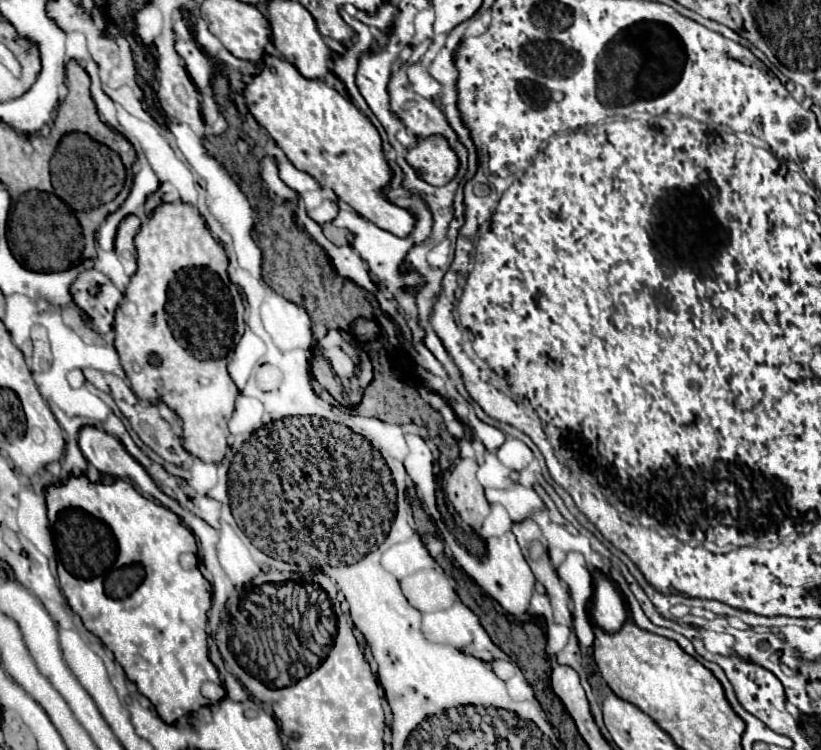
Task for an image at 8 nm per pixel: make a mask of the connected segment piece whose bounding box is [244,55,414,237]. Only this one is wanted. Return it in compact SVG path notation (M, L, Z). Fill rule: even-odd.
M264 55L262 67L256 75L252 75L252 81L244 87L244 99L248 105L248 111L254 115L260 127L266 129L266 133L272 137L272 141L284 151L284 155L292 161L294 167L306 171L312 175L322 187L328 187L336 193L336 197L344 203L348 203L358 215L372 221L384 231L390 231L398 237L406 237L414 227L414 217L396 205L392 205L386 199L384 187L392 179L392 171L384 159L382 153L382 141L376 131L376 127L368 121L366 115L362 115L346 97L342 97L336 89L328 87L324 81L310 81L294 69L286 59Z

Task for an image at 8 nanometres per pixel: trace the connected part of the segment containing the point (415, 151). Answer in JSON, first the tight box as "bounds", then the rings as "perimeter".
{"bounds":[406,135,458,185],"perimeter":[[[442,135],[418,141],[408,151],[406,161],[430,185],[446,185],[458,171],[458,157]]]}

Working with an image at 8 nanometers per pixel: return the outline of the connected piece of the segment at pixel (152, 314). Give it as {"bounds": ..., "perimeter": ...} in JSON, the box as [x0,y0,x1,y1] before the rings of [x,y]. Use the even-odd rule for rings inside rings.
{"bounds":[114,203,238,463],"perimeter":[[[188,203],[160,205],[154,215],[142,223],[134,243],[138,251],[138,271],[132,275],[124,301],[116,311],[114,349],[120,355],[120,363],[136,397],[148,403],[160,401],[178,415],[182,421],[184,449],[204,463],[220,463],[228,451],[228,419],[232,417],[238,395],[238,389],[226,371],[228,357],[198,361],[186,353],[170,333],[164,305],[168,299],[168,285],[180,269],[208,269],[228,285],[228,257],[222,245],[210,235],[198,209]],[[178,355],[186,359],[178,359]]]}

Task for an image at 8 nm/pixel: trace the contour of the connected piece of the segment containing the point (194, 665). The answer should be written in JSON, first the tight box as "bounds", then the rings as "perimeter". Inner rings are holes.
{"bounds":[46,475,218,725],"perimeter":[[[84,475],[70,477],[66,485],[50,485],[46,493],[48,501],[48,519],[58,521],[58,513],[62,509],[86,509],[90,517],[98,517],[98,521],[106,521],[110,525],[110,533],[114,533],[114,541],[118,541],[118,561],[114,565],[140,565],[144,569],[144,579],[138,589],[126,599],[110,599],[102,593],[102,581],[94,581],[94,589],[82,581],[82,577],[74,577],[62,561],[58,561],[58,581],[64,591],[74,613],[82,617],[82,623],[88,631],[102,639],[102,643],[114,653],[116,661],[126,671],[126,677],[138,687],[138,691],[152,701],[162,721],[174,725],[182,715],[188,715],[202,705],[210,705],[206,697],[202,697],[200,687],[204,681],[218,683],[218,671],[208,659],[208,633],[206,633],[206,611],[210,609],[212,587],[202,577],[196,561],[196,541],[190,529],[186,529],[180,519],[166,507],[154,503],[152,499],[144,499],[128,481],[116,479],[110,485],[90,483]],[[86,589],[90,589],[90,597],[94,601],[86,601]]]}

